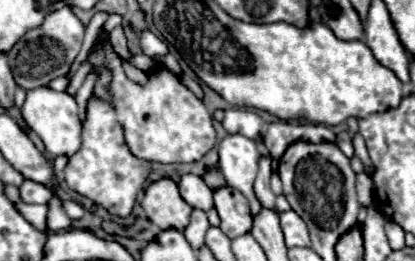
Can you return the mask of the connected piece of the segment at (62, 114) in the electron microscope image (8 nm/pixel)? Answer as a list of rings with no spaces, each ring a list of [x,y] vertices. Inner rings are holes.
[[[46,86],[28,90],[28,96],[26,96],[20,112],[22,112],[22,118],[28,124],[28,128],[32,128],[42,138],[42,142],[46,146],[46,152],[50,152],[54,156],[58,156],[58,154],[72,156],[74,152],[80,150],[82,122],[78,118],[76,100],[72,96],[68,96],[66,92],[54,92]]]

